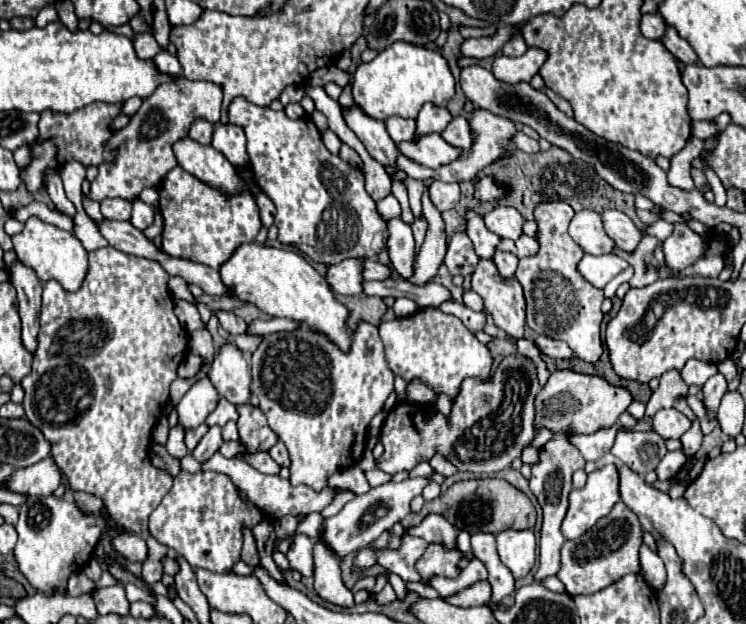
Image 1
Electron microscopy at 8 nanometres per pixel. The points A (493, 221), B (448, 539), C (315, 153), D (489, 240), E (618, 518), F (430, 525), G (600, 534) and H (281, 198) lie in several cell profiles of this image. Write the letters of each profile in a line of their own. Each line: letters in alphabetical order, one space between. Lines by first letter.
A
B F
C H
D
E G

